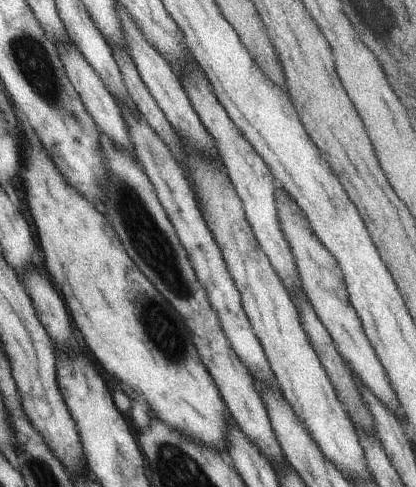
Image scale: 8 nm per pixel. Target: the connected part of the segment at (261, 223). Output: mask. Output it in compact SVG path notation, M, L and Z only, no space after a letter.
M191 65L186 75L180 76L183 88L191 101L192 107L199 115L205 130L214 140L214 145L218 152L218 158L224 164L227 174L235 187L236 193L242 200L246 219L251 225L253 234L267 255L271 266L288 288L291 296L295 291L301 291L300 276L298 275L294 258L288 242L285 240L283 231L278 219L278 210L274 191L274 176L271 174L265 161L257 154L257 151L249 144L249 141L241 134L235 123L229 118L227 111L221 106L219 99L213 92L212 86L208 81L207 75L197 66Z

